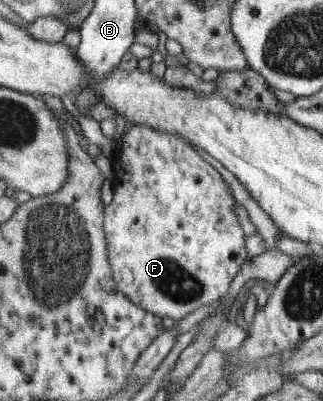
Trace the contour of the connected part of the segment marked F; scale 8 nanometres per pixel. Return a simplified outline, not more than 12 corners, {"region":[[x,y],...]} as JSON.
{"region":[[132,126],[105,207],[118,289],[180,320],[246,235],[222,175]]}

